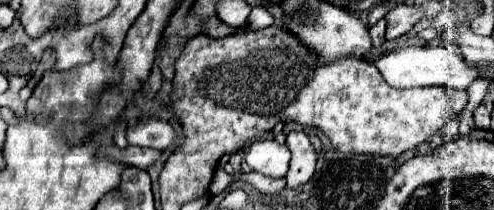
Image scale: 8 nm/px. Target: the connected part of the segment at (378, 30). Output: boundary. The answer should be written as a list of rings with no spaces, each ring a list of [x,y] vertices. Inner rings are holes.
[[[381,18],[375,26],[371,26],[369,28],[369,34],[371,34],[371,38],[373,38],[373,46],[375,48],[379,48],[383,42],[385,42],[385,18]]]

